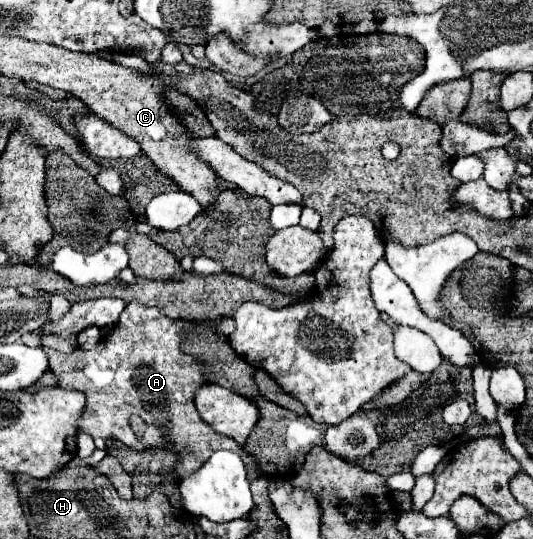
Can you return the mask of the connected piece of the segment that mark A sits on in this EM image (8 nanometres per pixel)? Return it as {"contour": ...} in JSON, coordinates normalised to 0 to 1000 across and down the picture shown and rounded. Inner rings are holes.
{"contour":[[[246,560],[231,575],[220,605],[223,612],[189,627],[174,649],[141,646],[133,657],[114,657],[84,646],[96,690],[111,701],[111,712],[126,724],[156,727],[163,738],[144,794],[174,813],[216,813],[250,835],[306,831],[325,842],[355,835],[377,857],[385,857],[403,835],[441,835],[460,853],[463,891],[475,894],[486,887],[493,876],[482,850],[463,842],[441,816],[396,798],[396,790],[388,790],[366,761],[366,724],[388,709],[373,672],[362,660],[343,657],[336,646],[358,597],[321,594],[310,590],[298,571],[276,571]],[[250,768],[265,772],[272,783],[272,805],[265,816],[253,813],[253,801],[242,790],[242,776]]]}

